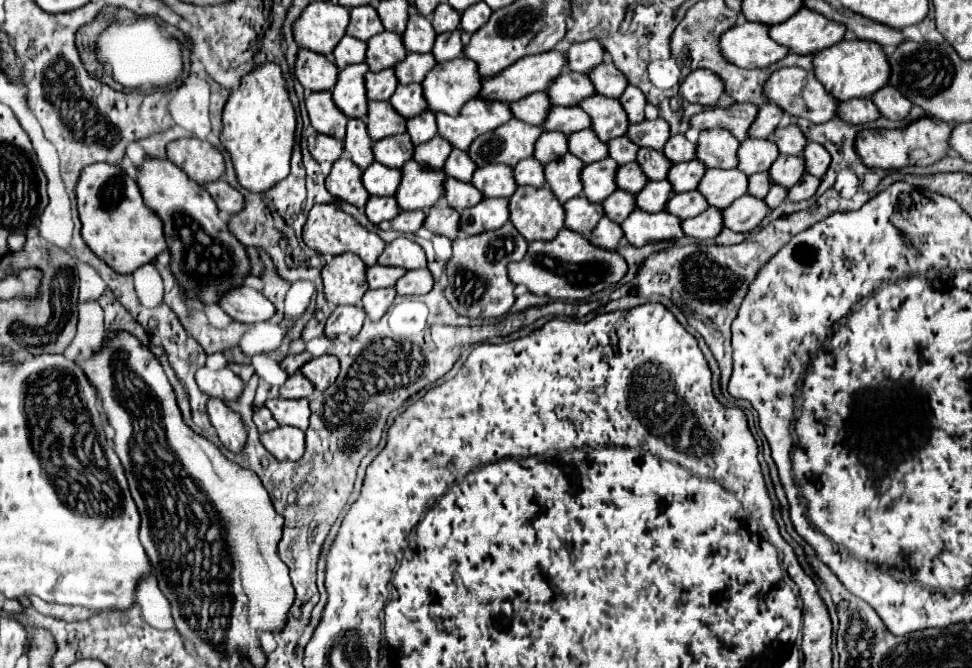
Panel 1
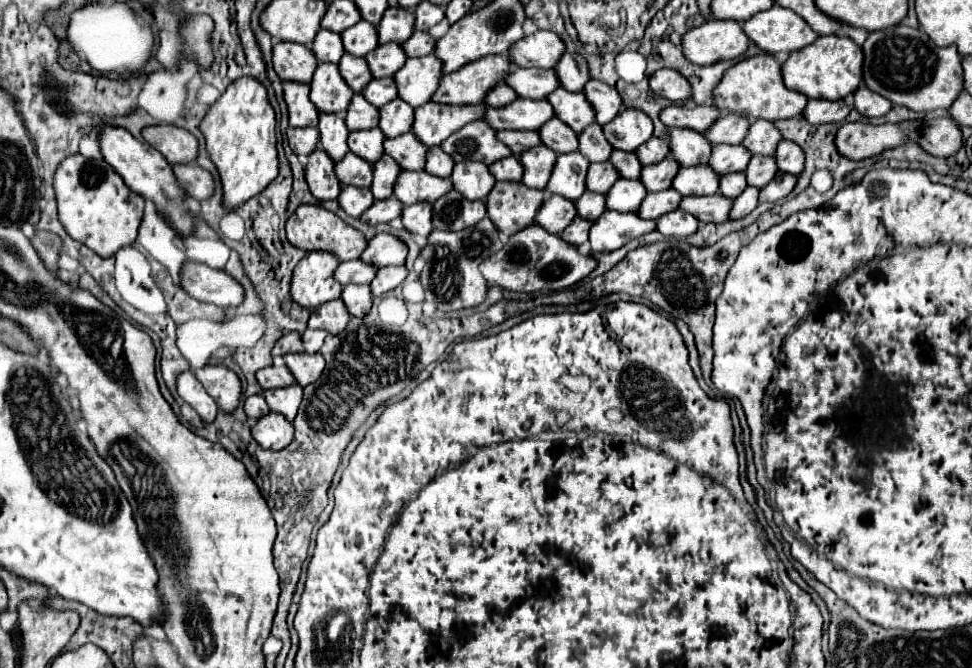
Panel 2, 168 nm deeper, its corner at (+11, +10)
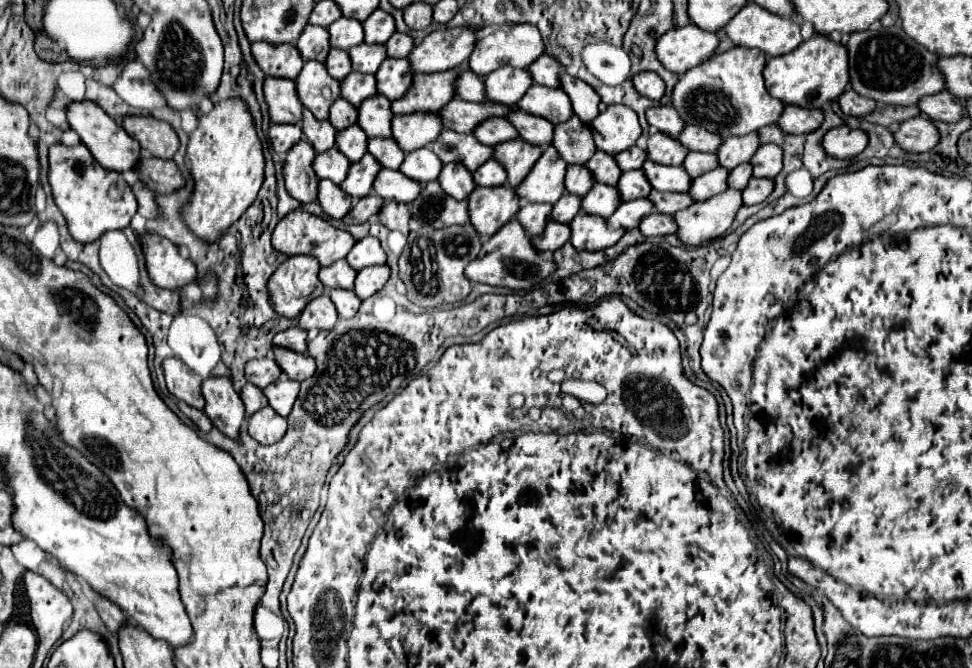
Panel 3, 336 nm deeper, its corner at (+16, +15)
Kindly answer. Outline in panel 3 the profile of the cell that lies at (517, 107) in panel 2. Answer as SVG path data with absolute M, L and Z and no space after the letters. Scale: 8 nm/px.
M454 97L444 109L440 109L442 121L446 129L454 129L458 133L474 133L476 125L480 121L490 119L490 117L508 117L508 113L514 113L518 107L516 105L486 105L484 103L470 103L470 101L460 101L460 97Z

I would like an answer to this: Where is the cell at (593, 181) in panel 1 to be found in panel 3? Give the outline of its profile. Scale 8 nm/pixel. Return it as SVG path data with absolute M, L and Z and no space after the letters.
M552 145L544 147L542 157L532 167L530 175L516 187L516 193L530 203L556 203L564 195L564 161L556 157Z

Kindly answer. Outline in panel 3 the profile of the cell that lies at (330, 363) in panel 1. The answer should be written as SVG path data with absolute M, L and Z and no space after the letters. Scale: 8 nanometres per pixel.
M274 347L274 353L280 369L294 381L304 381L316 371L316 361L312 361L310 355L302 355L284 347Z

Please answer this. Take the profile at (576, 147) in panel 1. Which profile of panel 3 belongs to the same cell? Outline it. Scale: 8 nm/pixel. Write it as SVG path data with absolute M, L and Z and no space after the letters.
M514 111L510 113L508 121L518 129L520 137L532 145L552 145L552 123L544 121L542 117L524 113L524 111Z

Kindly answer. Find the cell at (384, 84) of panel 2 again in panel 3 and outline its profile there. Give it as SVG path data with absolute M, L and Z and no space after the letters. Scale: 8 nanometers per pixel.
M350 73L340 81L342 97L348 99L354 107L360 105L360 101L376 95L376 77L366 73Z

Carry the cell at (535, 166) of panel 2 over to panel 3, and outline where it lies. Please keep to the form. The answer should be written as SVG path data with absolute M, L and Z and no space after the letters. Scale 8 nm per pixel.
M524 139L506 141L494 147L494 159L498 159L504 169L508 171L508 183L512 187L518 187L520 181L532 171L532 165L536 159L540 159L542 147L528 145Z

